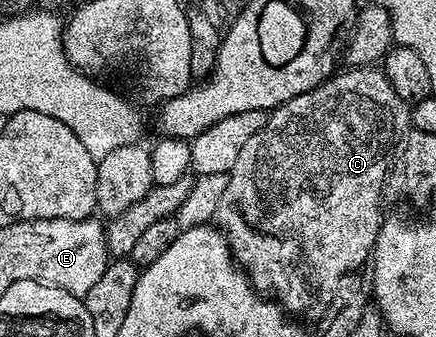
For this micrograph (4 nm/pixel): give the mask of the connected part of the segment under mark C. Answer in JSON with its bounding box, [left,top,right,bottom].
[215,65,410,316]

